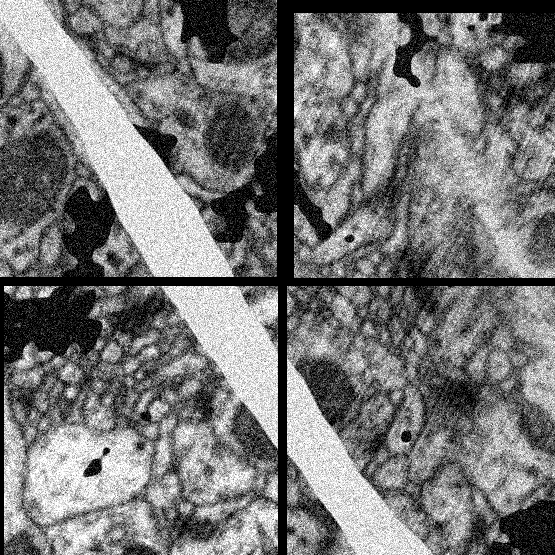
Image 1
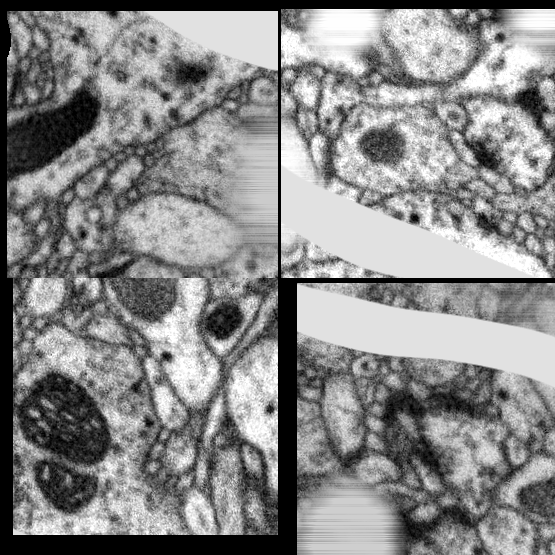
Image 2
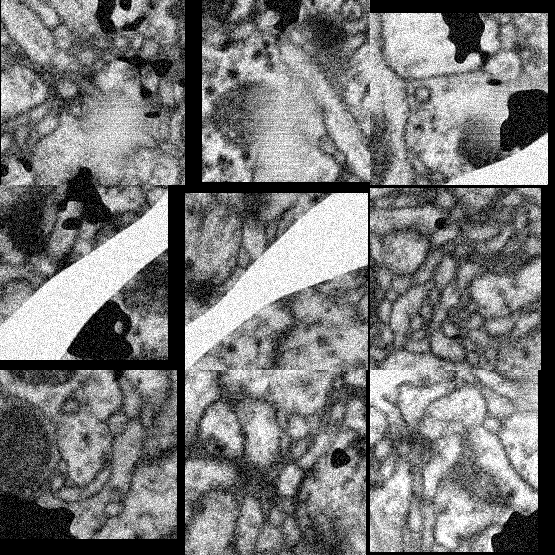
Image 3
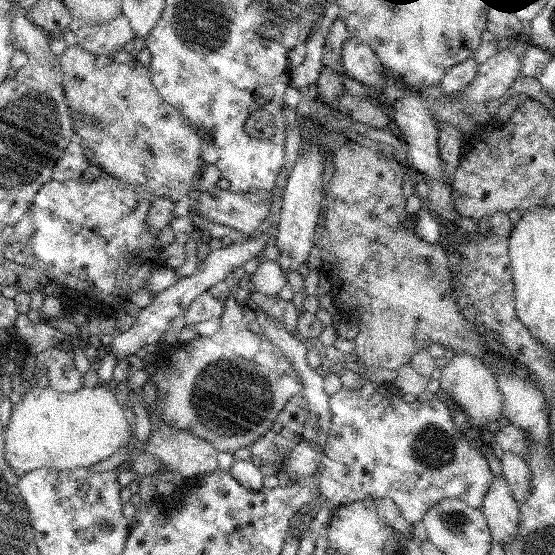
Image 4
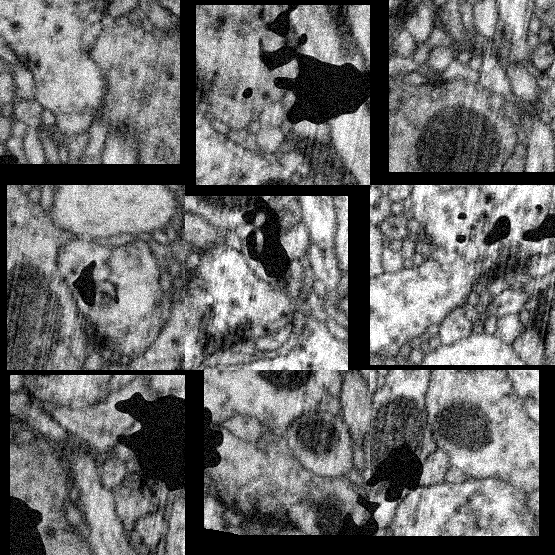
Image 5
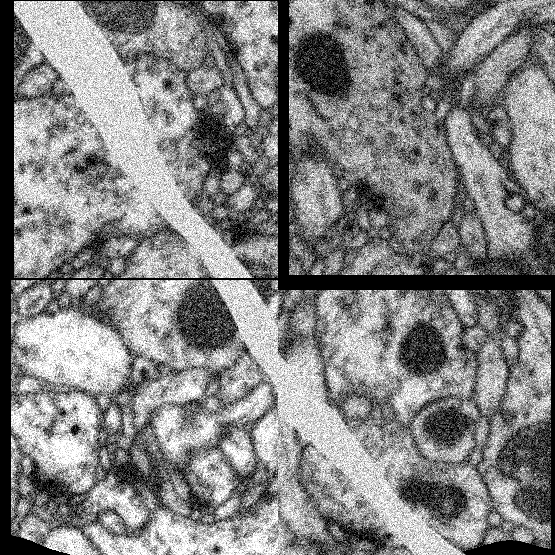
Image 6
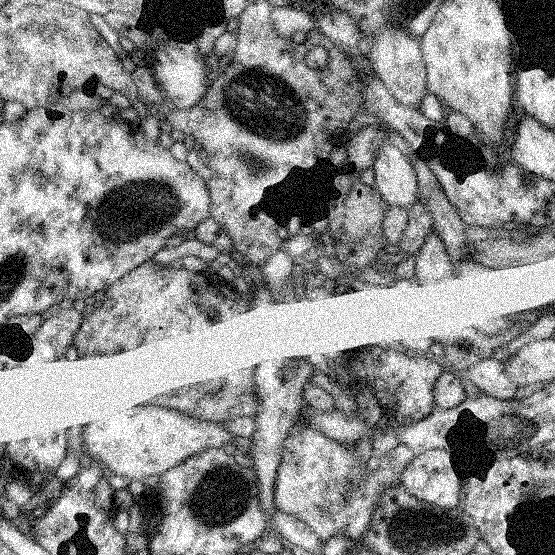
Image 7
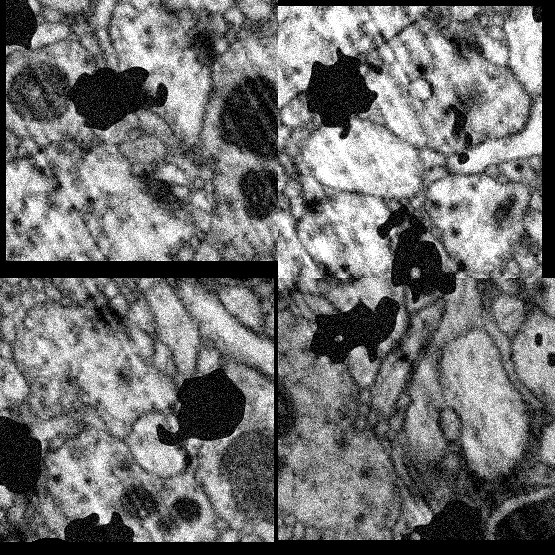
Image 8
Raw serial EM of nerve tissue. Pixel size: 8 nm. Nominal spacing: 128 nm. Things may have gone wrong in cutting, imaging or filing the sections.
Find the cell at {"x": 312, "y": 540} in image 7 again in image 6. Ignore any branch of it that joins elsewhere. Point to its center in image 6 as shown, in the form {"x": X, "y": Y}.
{"x": 238, "y": 450}

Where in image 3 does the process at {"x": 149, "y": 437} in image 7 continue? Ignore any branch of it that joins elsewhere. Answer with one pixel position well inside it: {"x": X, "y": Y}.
{"x": 426, "y": 37}

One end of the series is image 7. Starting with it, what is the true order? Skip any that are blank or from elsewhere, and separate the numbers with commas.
7, 2, 8, 6, 5, 4, 1, 3

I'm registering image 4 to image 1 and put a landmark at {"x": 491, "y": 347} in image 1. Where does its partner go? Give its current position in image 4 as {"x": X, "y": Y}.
{"x": 418, "y": 356}

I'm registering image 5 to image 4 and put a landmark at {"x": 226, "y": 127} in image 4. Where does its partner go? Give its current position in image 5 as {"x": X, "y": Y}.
{"x": 51, "y": 55}

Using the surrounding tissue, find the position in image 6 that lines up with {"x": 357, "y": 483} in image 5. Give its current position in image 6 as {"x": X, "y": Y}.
{"x": 483, "y": 483}

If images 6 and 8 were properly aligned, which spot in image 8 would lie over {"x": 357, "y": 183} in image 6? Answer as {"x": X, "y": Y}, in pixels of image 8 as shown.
{"x": 297, "y": 524}

